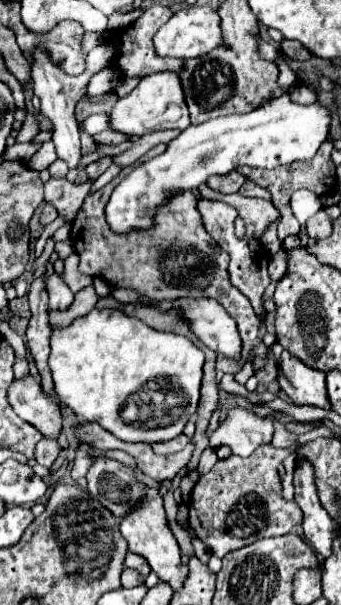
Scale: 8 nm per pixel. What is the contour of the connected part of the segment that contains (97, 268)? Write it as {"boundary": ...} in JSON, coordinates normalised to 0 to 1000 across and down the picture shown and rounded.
{"boundary":[[[484,240],[449,243],[390,273],[355,279],[355,286],[302,312],[261,319],[249,326],[238,345],[226,349],[220,365],[208,369],[208,398],[220,418],[232,421],[232,448],[249,455],[284,455],[308,461],[326,474],[378,474],[408,488],[455,498],[525,494],[525,491],[572,491],[572,494],[625,491],[695,531],[713,560],[713,600],[730,580],[748,580],[742,607],[760,610],[771,607],[771,590],[783,580],[783,574],[754,564],[760,524],[748,521],[736,498],[677,471],[666,455],[672,421],[654,412],[642,412],[642,405],[601,382],[589,355],[572,339],[566,316],[525,316],[519,322],[490,326],[490,332],[478,332],[455,345],[455,362],[449,362],[455,369],[437,379],[355,388],[326,382],[320,369],[308,365],[308,332],[326,326],[337,306],[361,293],[372,293],[390,283],[390,276],[431,269],[443,260],[472,256],[478,250]]]}

